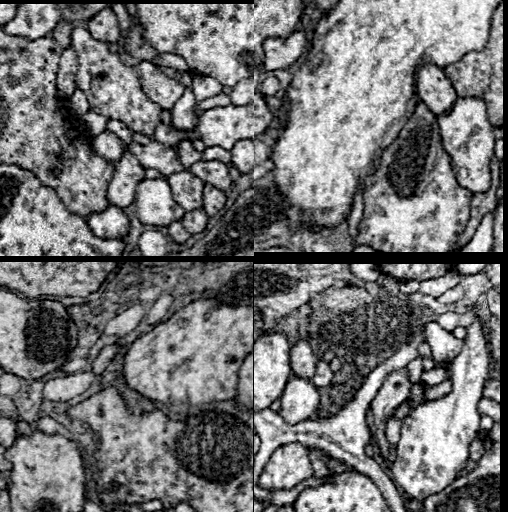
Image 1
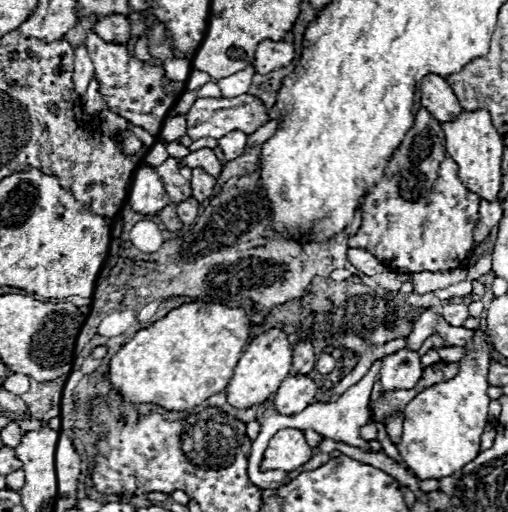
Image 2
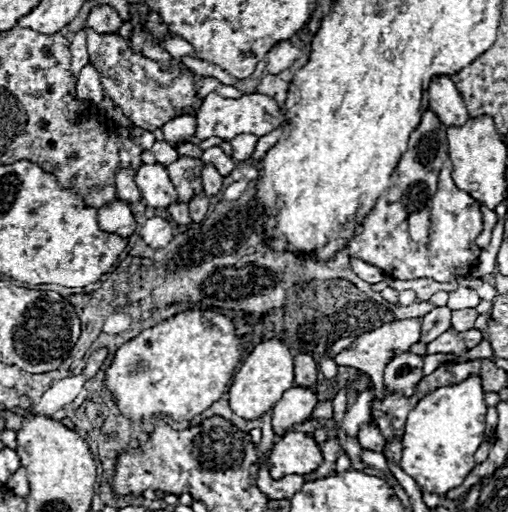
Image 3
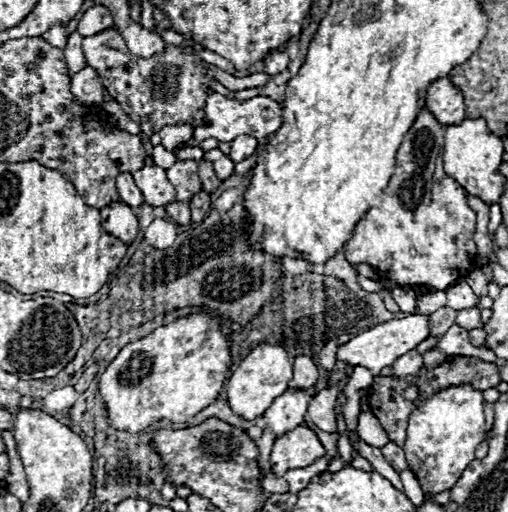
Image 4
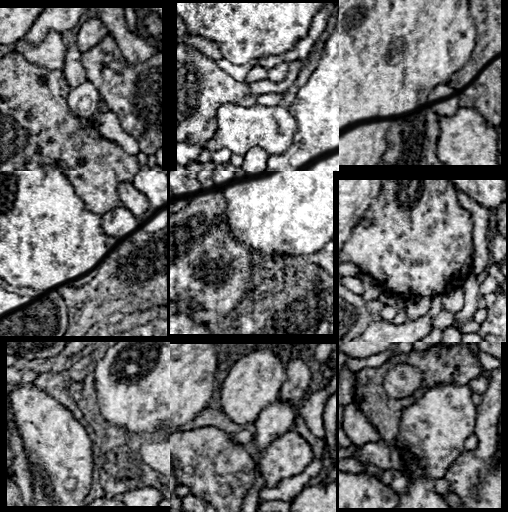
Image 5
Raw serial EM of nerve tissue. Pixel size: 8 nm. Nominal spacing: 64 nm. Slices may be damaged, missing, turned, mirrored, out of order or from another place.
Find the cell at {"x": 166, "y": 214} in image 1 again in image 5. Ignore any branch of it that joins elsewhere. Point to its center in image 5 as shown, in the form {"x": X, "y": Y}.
{"x": 155, "y": 185}

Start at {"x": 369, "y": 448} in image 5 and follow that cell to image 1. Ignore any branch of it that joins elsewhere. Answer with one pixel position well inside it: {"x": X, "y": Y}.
{"x": 393, "y": 433}

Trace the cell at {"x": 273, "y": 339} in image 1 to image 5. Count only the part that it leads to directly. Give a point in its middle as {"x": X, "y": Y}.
{"x": 254, "y": 381}

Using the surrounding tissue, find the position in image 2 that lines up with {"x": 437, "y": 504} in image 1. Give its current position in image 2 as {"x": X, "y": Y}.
{"x": 449, "y": 484}

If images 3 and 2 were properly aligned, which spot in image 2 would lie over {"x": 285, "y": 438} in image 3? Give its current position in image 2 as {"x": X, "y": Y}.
{"x": 276, "y": 432}

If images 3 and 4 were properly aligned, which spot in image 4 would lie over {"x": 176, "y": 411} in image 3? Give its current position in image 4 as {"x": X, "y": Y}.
{"x": 175, "y": 408}

